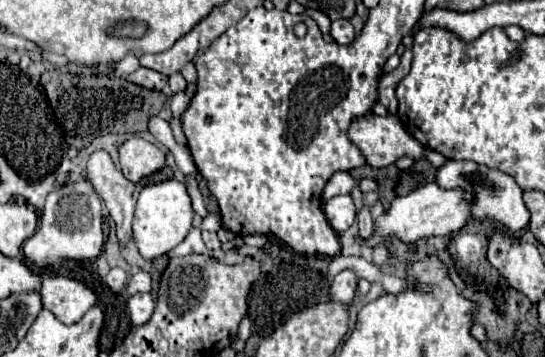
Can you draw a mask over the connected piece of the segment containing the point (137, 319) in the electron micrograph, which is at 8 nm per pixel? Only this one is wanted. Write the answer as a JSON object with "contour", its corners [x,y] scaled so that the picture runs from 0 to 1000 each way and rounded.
{"contour":[[[253,821],[235,838],[235,882],[242,910],[264,910],[283,877],[283,838],[275,821]]]}

